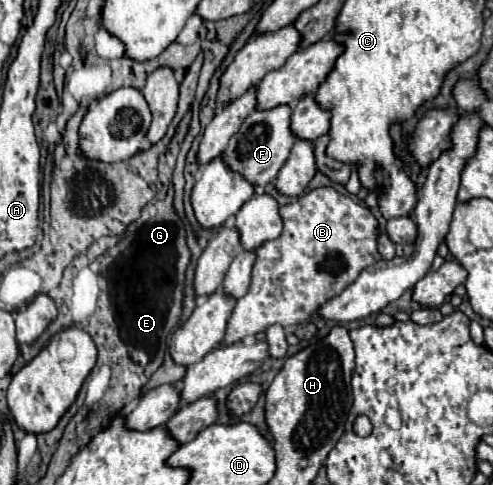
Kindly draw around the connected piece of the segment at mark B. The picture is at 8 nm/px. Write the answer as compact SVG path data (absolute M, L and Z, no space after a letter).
M318 187L308 191L298 201L280 207L280 215L284 219L284 231L280 237L264 241L256 249L258 261L254 265L250 289L236 301L222 345L242 341L246 335L256 335L276 323L282 327L308 323L320 305L340 295L350 283L354 283L362 269L382 259L378 253L378 219L370 213L368 207L362 207L362 203L358 203L354 197L344 195L334 187Z

